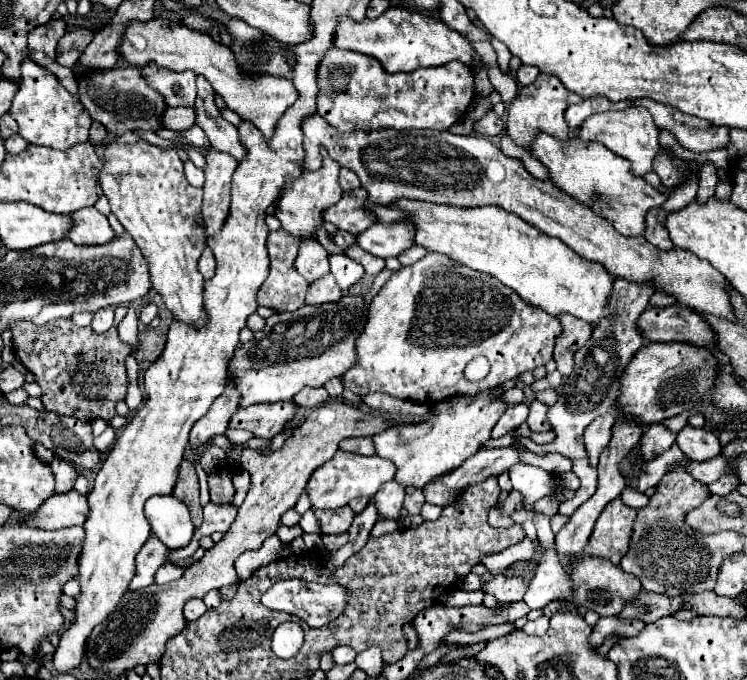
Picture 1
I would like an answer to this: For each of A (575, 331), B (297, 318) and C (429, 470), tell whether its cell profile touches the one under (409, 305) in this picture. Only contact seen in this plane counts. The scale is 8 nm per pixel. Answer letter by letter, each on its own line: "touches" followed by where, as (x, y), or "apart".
A: touches (556, 336)
B: touches (356, 342)
C: touches (465, 394)

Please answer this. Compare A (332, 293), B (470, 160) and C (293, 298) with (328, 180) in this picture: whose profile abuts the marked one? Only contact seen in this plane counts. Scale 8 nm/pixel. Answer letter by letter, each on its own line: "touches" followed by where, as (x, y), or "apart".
A: apart
B: touches (321, 160)
C: touches (291, 234)

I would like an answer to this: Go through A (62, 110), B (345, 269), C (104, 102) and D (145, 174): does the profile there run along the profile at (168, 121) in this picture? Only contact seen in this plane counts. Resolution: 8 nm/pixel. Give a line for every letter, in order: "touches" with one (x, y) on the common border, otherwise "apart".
A: apart
B: apart
C: touches (160, 117)
D: apart

